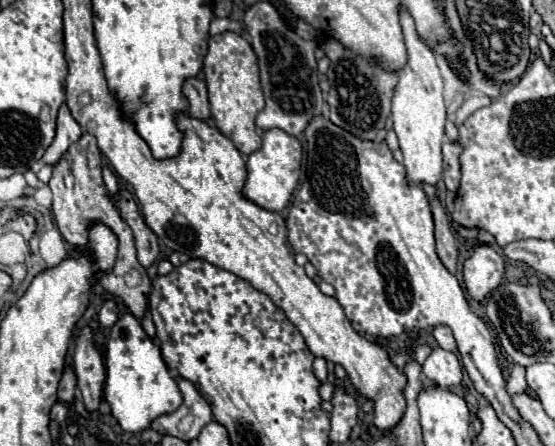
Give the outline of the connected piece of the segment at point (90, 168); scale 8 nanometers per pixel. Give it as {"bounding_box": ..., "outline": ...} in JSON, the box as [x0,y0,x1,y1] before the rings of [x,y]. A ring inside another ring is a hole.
{"bounding_box":[48,134,150,318],"outline":[[[82,134],[82,138],[78,142],[74,142],[64,152],[64,156],[58,160],[58,164],[54,164],[54,172],[52,172],[52,178],[50,178],[48,186],[50,186],[52,194],[54,194],[52,212],[54,212],[54,220],[58,216],[58,224],[56,226],[62,232],[64,240],[72,248],[86,246],[86,242],[88,242],[88,226],[92,222],[96,222],[96,220],[104,222],[106,226],[110,226],[114,230],[114,234],[118,236],[118,258],[116,258],[114,268],[100,276],[100,286],[106,292],[122,298],[124,304],[130,308],[130,312],[136,318],[142,318],[144,312],[146,312],[146,298],[148,298],[148,292],[150,292],[150,278],[148,278],[146,270],[136,260],[134,236],[132,236],[130,226],[118,216],[118,208],[114,208],[114,202],[108,196],[108,190],[106,190],[104,180],[102,180],[102,154],[100,154],[96,138],[92,134]],[[130,270],[138,270],[140,272],[142,282],[138,286],[128,286],[124,282],[124,274],[130,272]]]}

